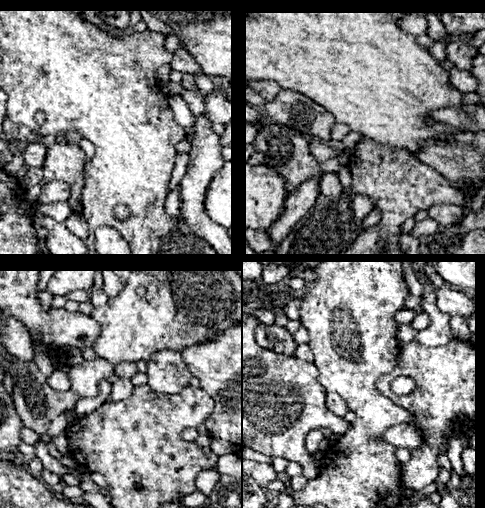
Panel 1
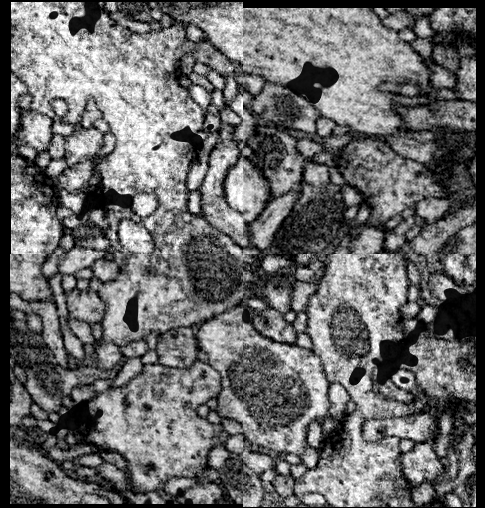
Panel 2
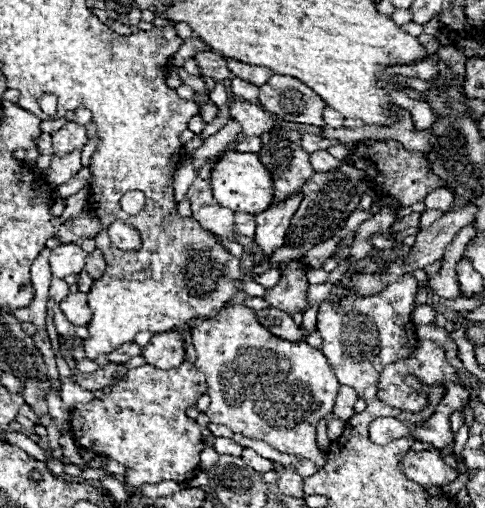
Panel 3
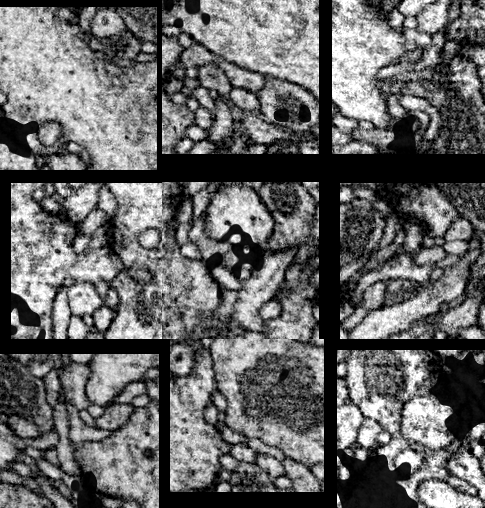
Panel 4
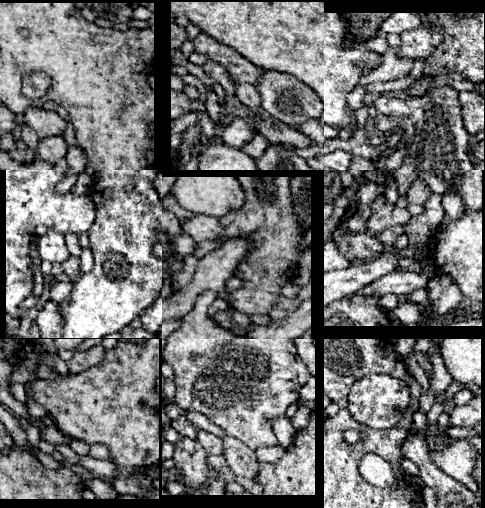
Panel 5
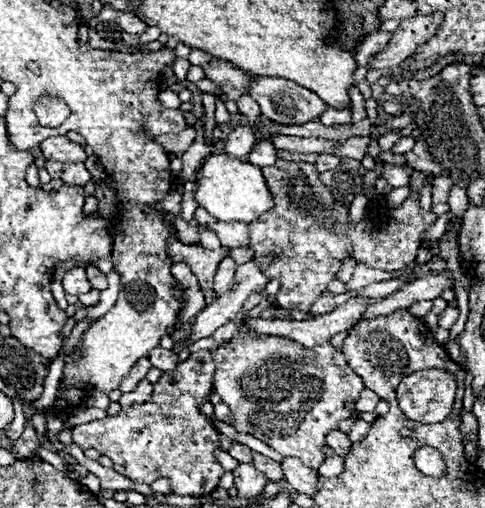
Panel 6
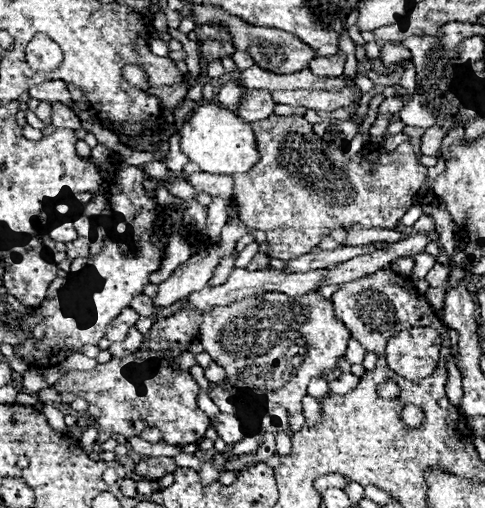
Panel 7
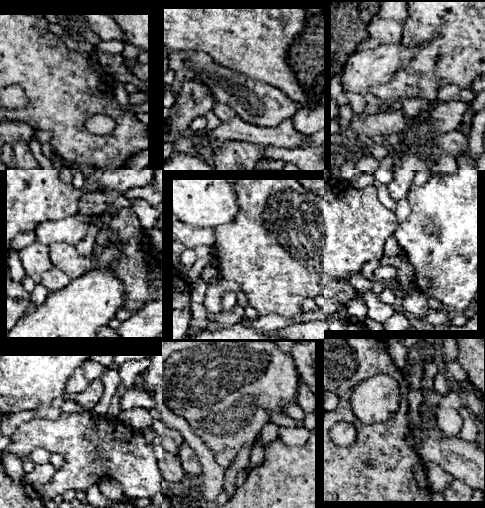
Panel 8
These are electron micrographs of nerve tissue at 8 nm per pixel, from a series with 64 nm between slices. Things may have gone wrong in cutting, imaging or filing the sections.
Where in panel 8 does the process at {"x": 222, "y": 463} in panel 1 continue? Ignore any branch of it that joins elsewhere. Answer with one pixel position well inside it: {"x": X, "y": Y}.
{"x": 171, "y": 441}

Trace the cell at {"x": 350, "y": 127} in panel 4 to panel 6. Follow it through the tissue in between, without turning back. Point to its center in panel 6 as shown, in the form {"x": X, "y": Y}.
{"x": 331, "y": 118}

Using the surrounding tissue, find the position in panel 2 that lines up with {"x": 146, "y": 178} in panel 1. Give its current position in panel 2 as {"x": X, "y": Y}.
{"x": 168, "y": 169}

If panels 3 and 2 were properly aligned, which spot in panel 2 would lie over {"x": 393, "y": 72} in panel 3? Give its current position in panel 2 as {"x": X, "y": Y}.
{"x": 383, "y": 79}

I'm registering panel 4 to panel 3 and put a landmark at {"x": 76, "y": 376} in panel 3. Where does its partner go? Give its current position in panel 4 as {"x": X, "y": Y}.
{"x": 84, "y": 417}

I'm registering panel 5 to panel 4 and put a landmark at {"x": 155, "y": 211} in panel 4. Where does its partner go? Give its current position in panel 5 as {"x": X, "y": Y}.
{"x": 121, "y": 169}

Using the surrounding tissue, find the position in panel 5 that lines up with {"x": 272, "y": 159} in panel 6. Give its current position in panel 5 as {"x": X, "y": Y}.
{"x": 266, "y": 151}

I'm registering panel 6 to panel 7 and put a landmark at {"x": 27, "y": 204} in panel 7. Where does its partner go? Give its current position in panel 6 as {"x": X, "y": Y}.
{"x": 37, "y": 258}

